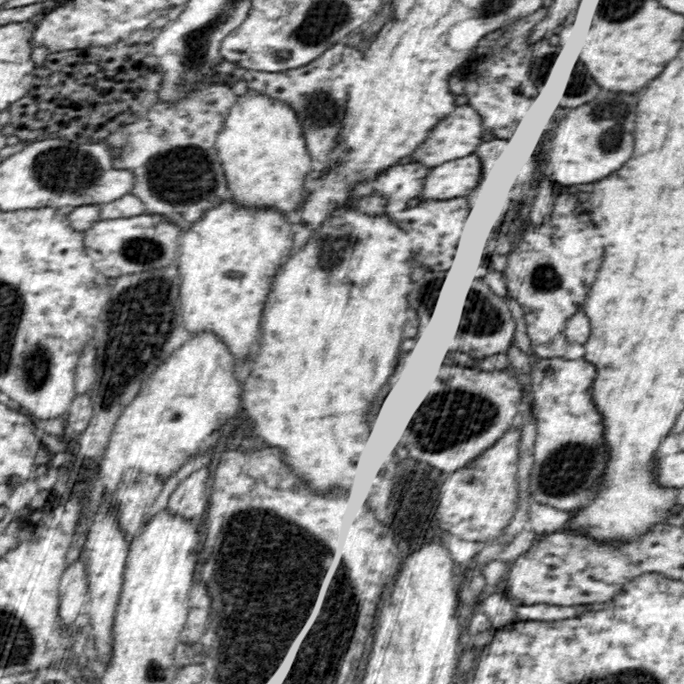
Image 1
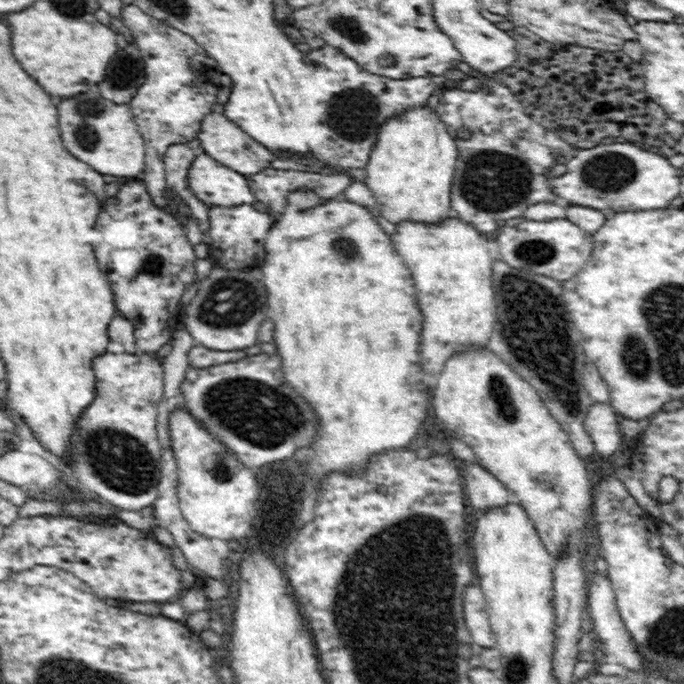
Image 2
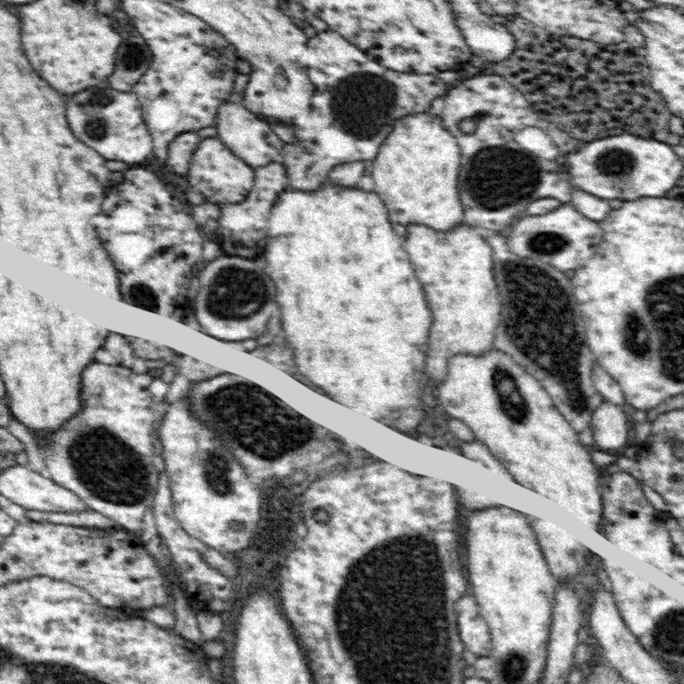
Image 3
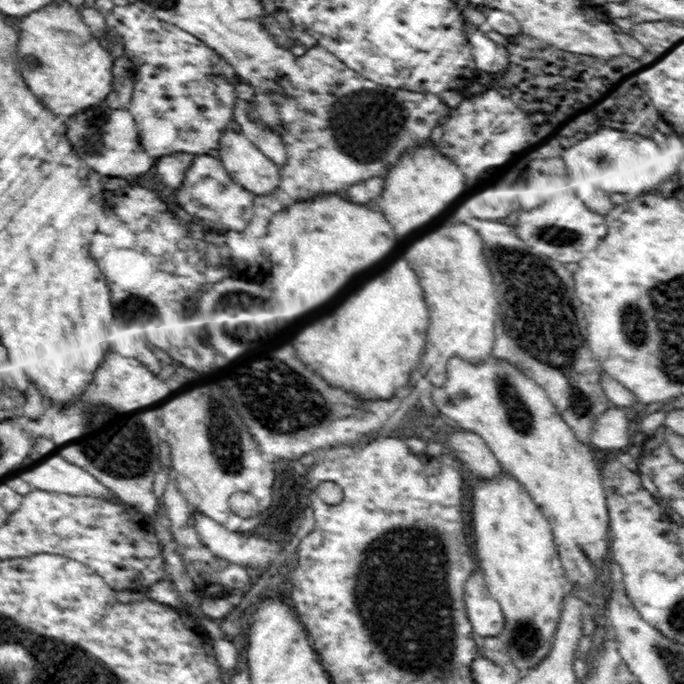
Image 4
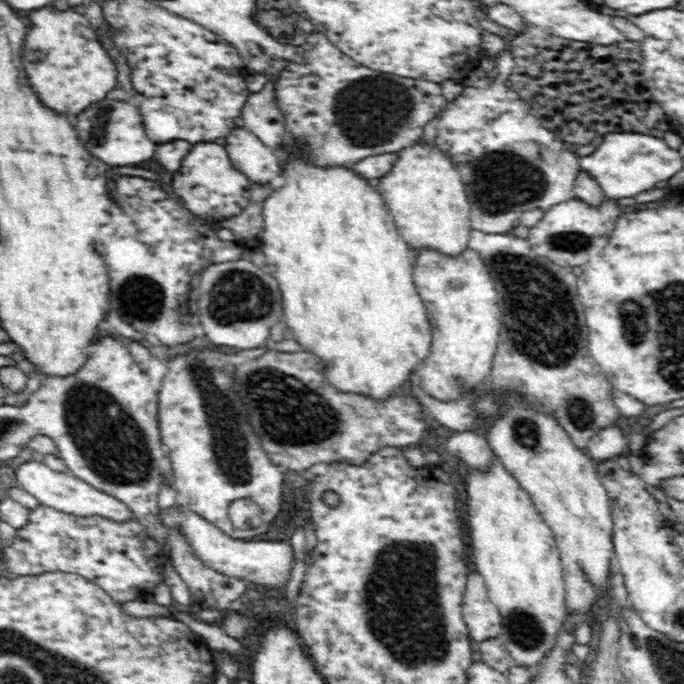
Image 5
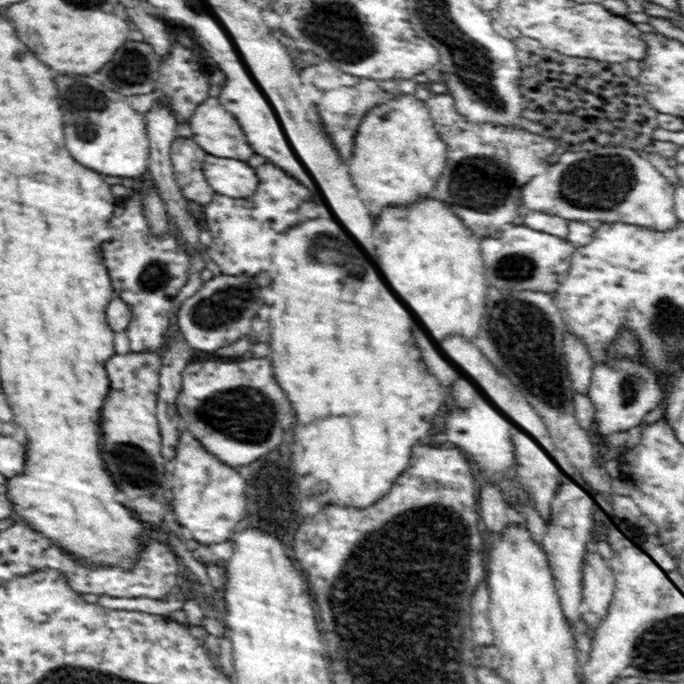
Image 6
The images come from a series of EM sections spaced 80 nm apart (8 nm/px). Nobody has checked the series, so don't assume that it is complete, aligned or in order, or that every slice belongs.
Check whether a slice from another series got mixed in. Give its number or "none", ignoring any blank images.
none

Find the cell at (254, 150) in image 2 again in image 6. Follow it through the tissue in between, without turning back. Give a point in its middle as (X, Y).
(219, 134)

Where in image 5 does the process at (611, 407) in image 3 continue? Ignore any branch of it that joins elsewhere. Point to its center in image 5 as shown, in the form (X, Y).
(608, 444)

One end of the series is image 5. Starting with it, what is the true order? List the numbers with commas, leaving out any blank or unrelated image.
5, 4, 3, 2, 1, 6

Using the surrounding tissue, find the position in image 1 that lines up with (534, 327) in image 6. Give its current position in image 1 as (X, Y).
(130, 316)

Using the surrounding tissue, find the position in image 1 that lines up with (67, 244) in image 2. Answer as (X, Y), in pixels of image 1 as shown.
(630, 251)

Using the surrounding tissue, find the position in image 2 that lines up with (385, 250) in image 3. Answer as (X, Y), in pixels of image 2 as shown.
(383, 254)

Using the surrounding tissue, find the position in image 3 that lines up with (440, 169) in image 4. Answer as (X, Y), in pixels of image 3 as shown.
(438, 148)

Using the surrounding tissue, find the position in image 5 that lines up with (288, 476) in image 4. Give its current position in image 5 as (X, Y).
(288, 486)

